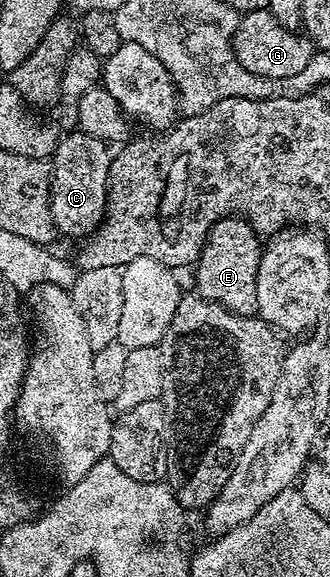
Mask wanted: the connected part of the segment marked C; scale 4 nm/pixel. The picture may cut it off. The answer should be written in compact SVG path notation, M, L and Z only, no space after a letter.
M74 130L63 137L54 155L52 173L52 217L61 237L95 233L104 222L110 204L113 149L98 137Z

